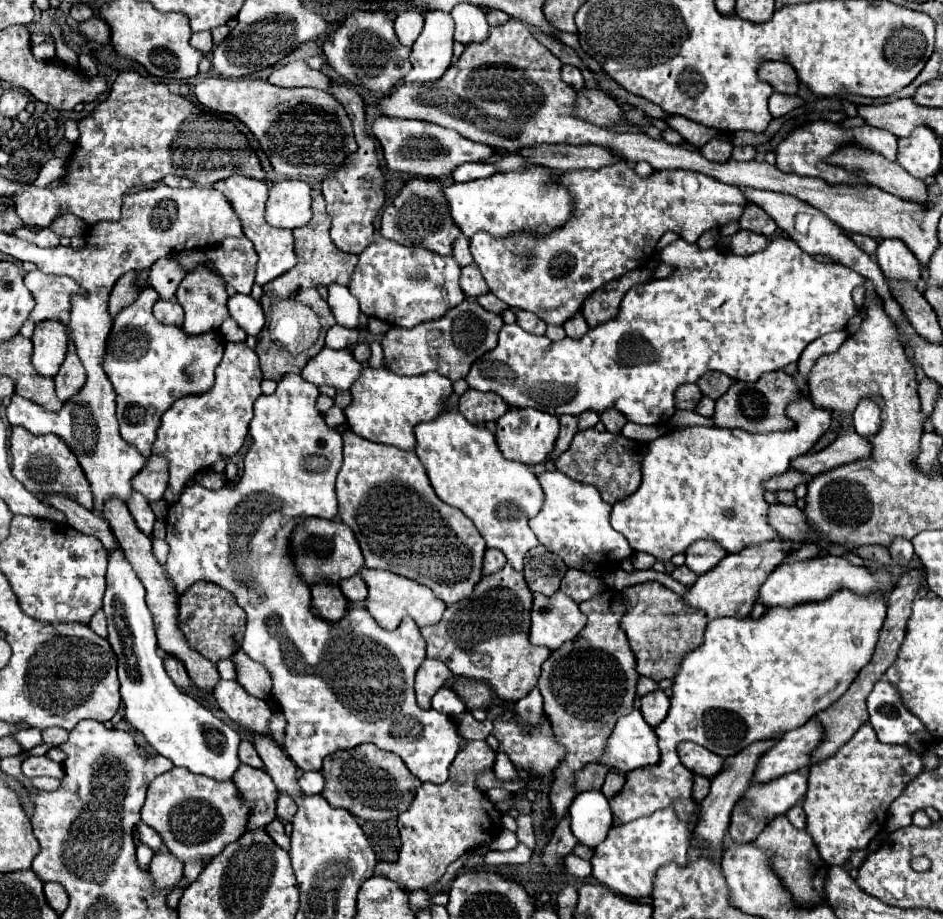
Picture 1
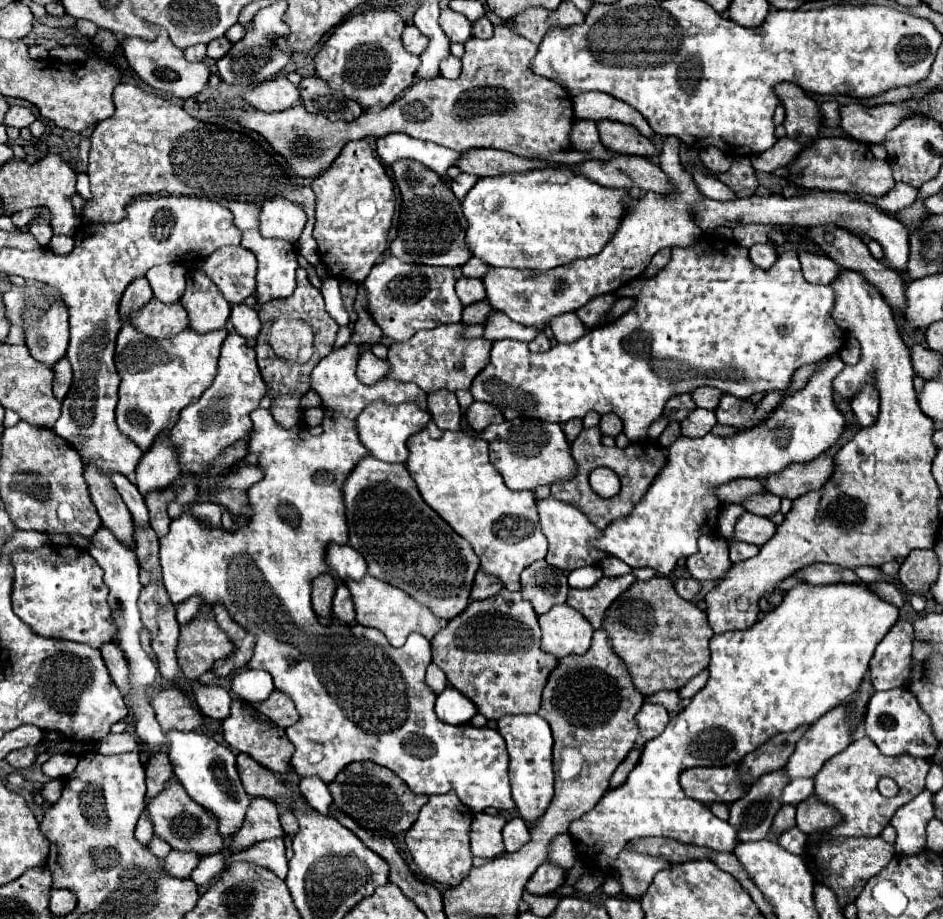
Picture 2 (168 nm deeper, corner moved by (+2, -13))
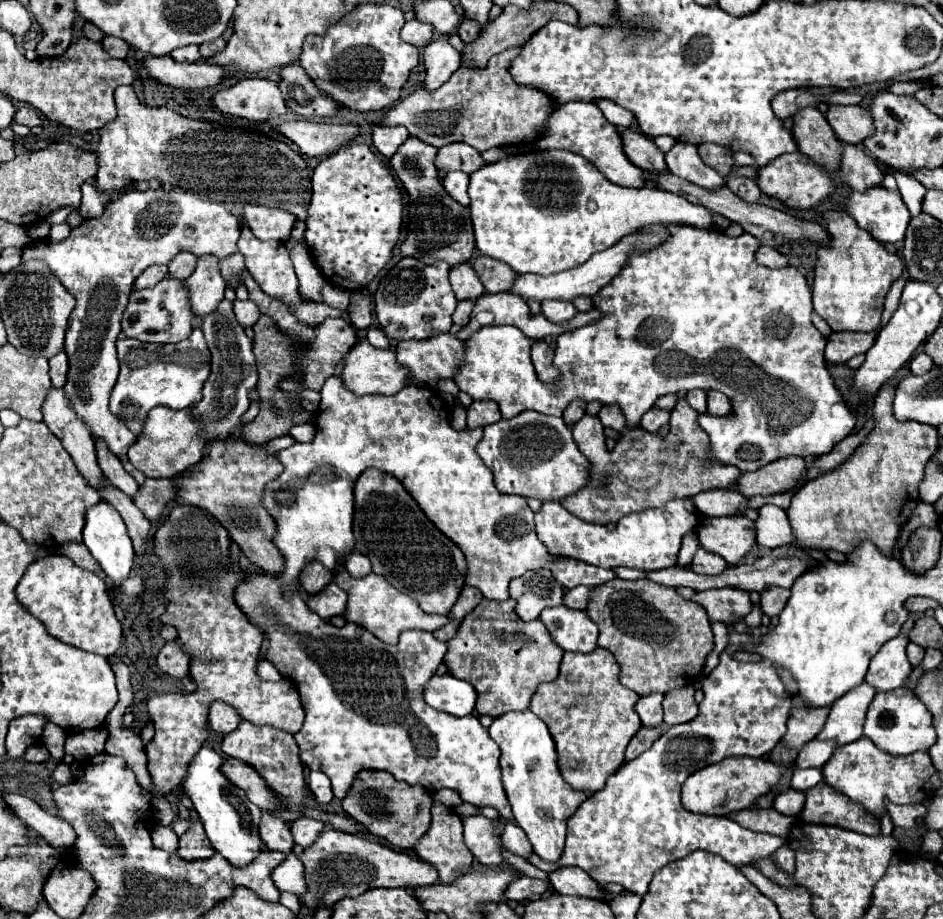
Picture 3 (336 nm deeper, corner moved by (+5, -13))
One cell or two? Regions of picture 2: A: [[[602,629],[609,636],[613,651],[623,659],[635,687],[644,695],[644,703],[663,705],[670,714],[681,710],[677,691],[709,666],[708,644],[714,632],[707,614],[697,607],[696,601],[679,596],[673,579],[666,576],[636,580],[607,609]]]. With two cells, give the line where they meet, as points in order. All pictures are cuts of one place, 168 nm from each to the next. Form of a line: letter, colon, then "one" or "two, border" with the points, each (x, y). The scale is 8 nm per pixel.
A: two, border (676, 692), (663, 689), (644, 696)

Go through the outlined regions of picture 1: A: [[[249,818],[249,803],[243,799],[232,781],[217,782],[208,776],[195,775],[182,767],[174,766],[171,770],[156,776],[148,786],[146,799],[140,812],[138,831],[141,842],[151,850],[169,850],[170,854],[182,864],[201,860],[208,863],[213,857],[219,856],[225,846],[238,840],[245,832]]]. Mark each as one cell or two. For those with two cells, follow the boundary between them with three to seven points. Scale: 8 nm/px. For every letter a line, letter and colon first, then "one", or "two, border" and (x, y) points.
A: two, border (141, 822), (150, 825), (160, 835), (164, 847)

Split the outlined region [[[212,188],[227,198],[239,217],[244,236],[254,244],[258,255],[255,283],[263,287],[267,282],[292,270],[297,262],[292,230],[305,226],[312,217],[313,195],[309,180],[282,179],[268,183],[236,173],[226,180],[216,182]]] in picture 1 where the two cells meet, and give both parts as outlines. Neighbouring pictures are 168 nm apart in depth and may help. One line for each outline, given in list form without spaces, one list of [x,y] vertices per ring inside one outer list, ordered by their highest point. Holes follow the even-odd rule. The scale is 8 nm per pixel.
[[[237,173],[212,185],[212,188],[216,188],[227,198],[239,217],[244,236],[254,244],[254,250],[258,255],[255,283],[261,287],[292,270],[297,262],[292,231],[270,226],[264,218],[268,200],[268,187],[269,183],[264,180]]]
[[[282,179],[269,183],[264,218],[273,227],[289,231],[301,228],[311,220],[312,201],[309,180]]]

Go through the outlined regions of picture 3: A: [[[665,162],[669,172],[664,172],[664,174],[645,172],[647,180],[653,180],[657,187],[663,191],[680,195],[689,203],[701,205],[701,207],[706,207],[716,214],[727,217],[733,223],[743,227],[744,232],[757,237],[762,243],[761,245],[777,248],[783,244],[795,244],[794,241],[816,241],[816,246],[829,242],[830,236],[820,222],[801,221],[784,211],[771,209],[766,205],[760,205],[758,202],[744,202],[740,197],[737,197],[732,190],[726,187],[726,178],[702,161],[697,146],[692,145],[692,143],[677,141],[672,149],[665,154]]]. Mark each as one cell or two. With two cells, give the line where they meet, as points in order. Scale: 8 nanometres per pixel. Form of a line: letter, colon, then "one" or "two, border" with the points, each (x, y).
A: two, border (669, 172), (704, 188), (715, 188), (725, 184)

